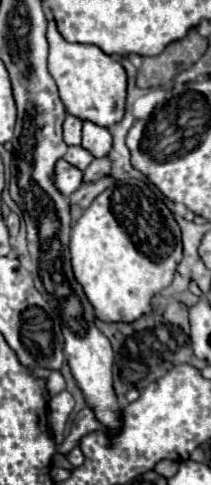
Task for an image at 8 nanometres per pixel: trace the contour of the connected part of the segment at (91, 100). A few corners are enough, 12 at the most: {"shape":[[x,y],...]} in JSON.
{"shape":[[52,18],[48,70],[66,110],[120,122],[126,70],[98,46],[66,42]]}

